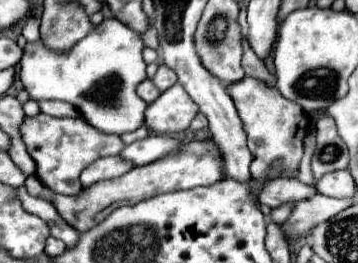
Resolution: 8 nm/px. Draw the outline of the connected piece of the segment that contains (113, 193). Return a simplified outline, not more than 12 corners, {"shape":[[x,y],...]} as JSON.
{"shape":[[190,140],[156,164],[56,194],[36,176],[32,196],[78,232],[120,204],[224,178],[214,140]]}

